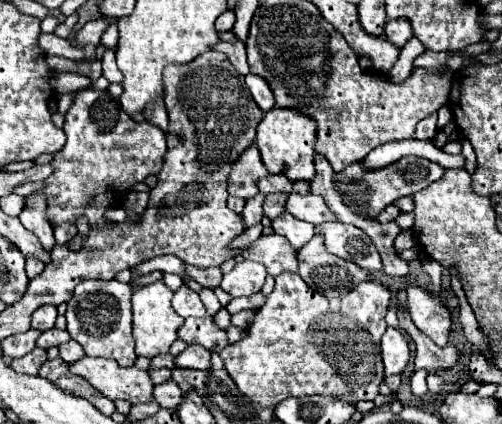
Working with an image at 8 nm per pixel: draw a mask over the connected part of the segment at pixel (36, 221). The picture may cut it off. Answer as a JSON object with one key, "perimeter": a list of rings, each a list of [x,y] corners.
{"perimeter":[[[40,192],[30,194],[26,198],[26,206],[24,206],[24,210],[20,212],[18,218],[20,218],[24,228],[32,230],[38,236],[38,240],[42,242],[42,246],[46,250],[52,250],[56,240],[54,240],[54,234],[52,234],[52,226],[46,220],[46,196],[44,194],[40,194]]]}

